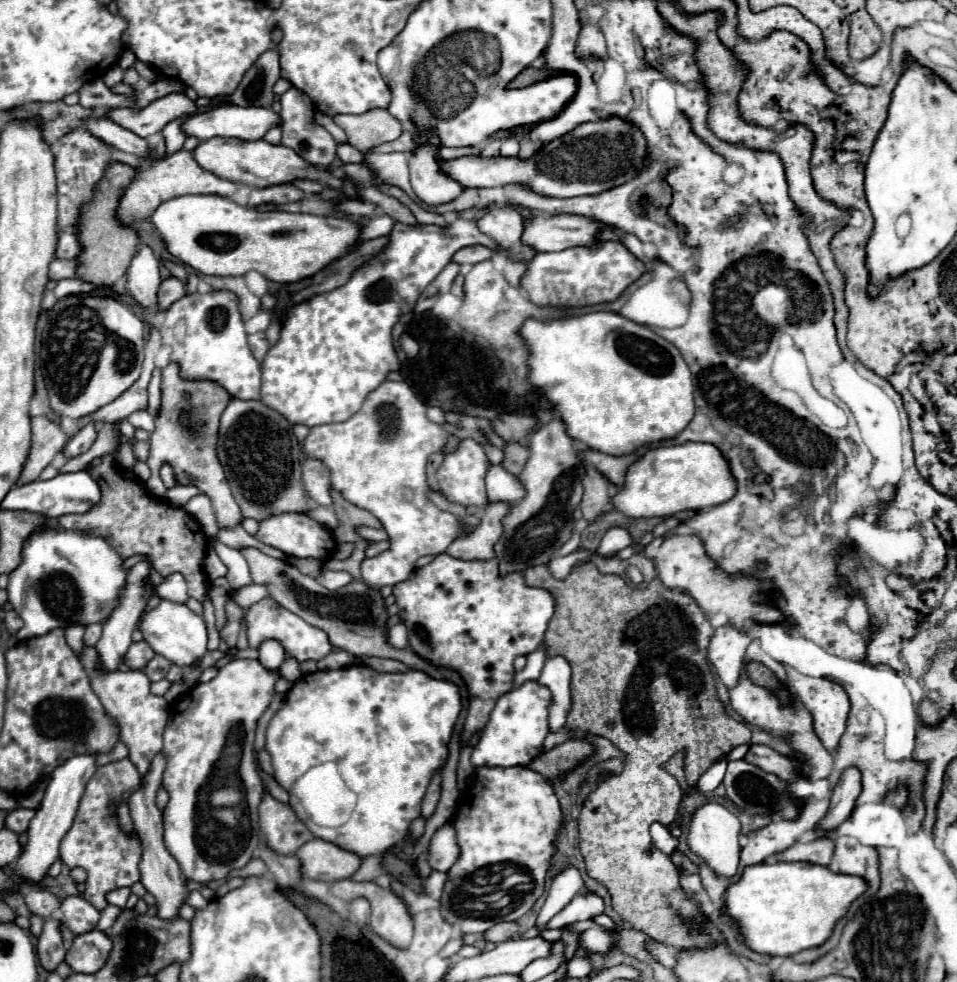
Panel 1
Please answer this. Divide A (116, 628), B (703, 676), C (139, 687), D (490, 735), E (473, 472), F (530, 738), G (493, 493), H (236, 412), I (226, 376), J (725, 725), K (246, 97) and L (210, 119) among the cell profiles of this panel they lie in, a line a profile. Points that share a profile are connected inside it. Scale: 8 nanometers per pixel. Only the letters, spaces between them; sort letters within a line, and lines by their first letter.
A
B J
C
D F
E
G
H
I
K
L

